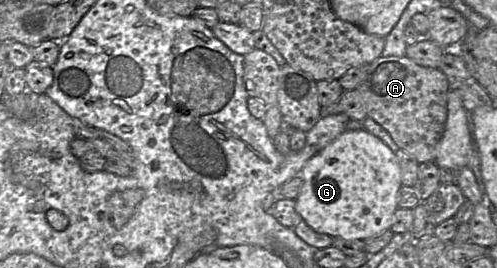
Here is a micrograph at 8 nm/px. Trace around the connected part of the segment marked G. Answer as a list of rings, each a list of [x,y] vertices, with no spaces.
[[[367,130],[344,131],[321,152],[311,157],[301,170],[301,175],[296,177],[301,177],[303,179],[303,186],[298,197],[295,199],[296,211],[301,215],[304,222],[306,222],[314,231],[321,234],[327,234],[333,238],[365,241],[369,238],[377,236],[386,230],[391,230],[395,212],[399,208],[397,204],[397,194],[399,189],[403,186],[401,182],[401,168],[396,154],[380,138],[368,132]]]

